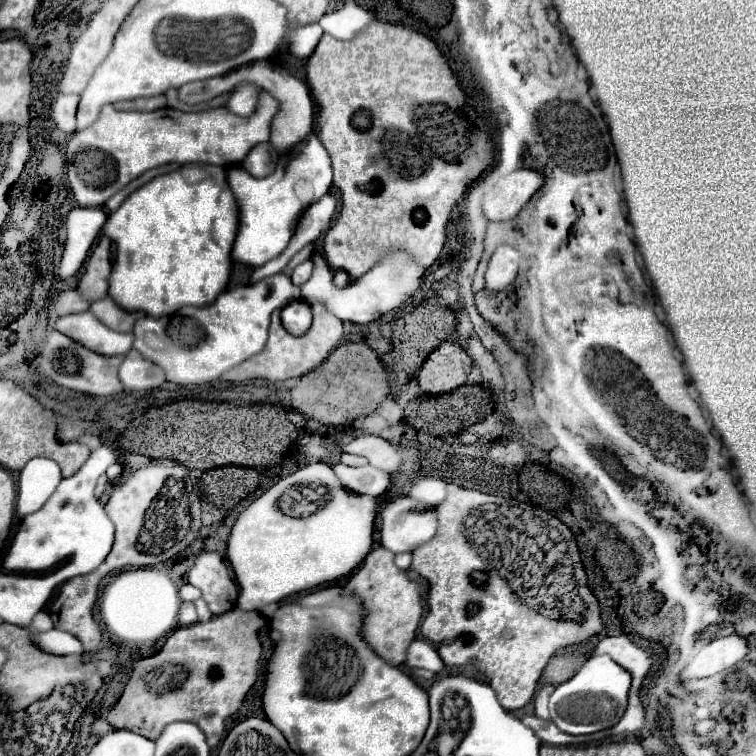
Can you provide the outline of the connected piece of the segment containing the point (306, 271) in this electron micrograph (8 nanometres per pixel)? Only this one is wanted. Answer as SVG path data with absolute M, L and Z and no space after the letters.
M305 261L305 263L301 263L301 265L293 271L291 279L293 279L295 285L303 285L305 281L309 281L311 275L313 275L313 263L311 263L311 261Z

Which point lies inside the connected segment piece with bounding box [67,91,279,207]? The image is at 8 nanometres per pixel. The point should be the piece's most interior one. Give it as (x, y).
(102, 159)

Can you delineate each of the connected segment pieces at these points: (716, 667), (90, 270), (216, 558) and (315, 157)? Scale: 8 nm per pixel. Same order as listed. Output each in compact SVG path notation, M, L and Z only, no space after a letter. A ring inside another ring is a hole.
M733 633L727 637L713 639L685 667L685 671L681 673L681 681L693 677L711 677L723 669L729 669L735 663L739 663L747 655L747 651L747 639L741 635Z
M101 237L87 259L85 273L79 277L77 289L91 301L97 301L107 295L109 289L109 275L111 275L111 239Z
M201 553L189 571L189 583L201 589L213 615L233 609L237 599L237 585L219 553Z
M309 133L301 143L297 143L291 155L281 157L275 171L267 177L255 179L245 169L233 167L229 171L229 185L237 197L241 213L241 225L231 253L233 259L261 267L277 257L291 239L291 223L297 223L299 215L329 191L331 179L333 169L329 153L315 133Z

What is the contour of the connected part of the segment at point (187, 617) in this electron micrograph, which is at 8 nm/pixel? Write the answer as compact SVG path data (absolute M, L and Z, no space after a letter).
M181 603L181 609L179 609L179 625L191 625L195 621L197 621L195 605L193 603Z

